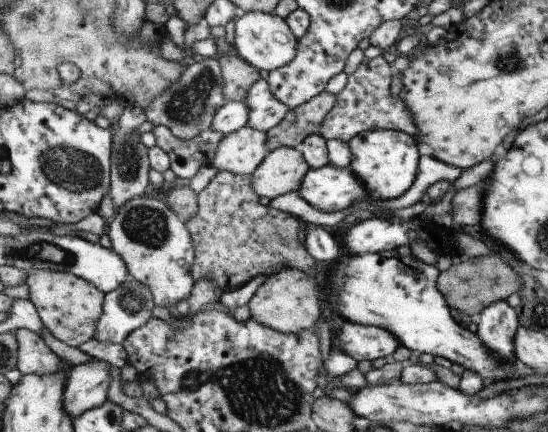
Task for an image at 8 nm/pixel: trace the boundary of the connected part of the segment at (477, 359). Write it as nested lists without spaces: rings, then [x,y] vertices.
[[[349,254],[342,259],[340,266],[337,264],[334,266],[329,275],[326,302],[330,311],[337,311],[346,322],[389,330],[389,333],[393,333],[404,346],[409,348],[409,351],[417,351],[417,353],[429,354],[433,357],[444,357],[451,363],[461,365],[463,369],[472,370],[482,380],[487,380],[490,383],[517,379],[522,372],[528,372],[517,361],[513,365],[507,365],[505,361],[497,359],[477,339],[473,328],[461,327],[454,321],[443,294],[437,289],[436,279],[439,271],[435,265],[425,264],[414,255],[413,257],[398,256],[393,258],[381,257],[379,254],[358,256]]]

